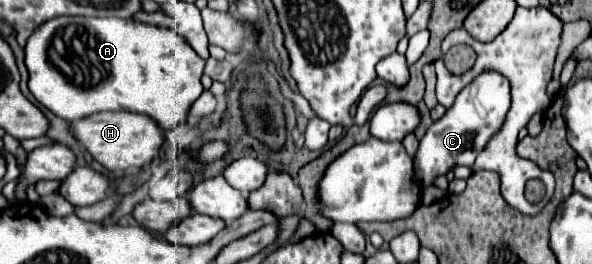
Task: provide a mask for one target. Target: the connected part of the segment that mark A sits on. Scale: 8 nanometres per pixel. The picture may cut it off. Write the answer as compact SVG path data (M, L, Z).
M57 17L51 19L27 39L25 65L29 71L29 91L53 115L75 121L99 111L143 113L157 121L165 131L177 129L187 121L193 101L203 93L203 59L173 29L143 25L135 19L117 17Z

